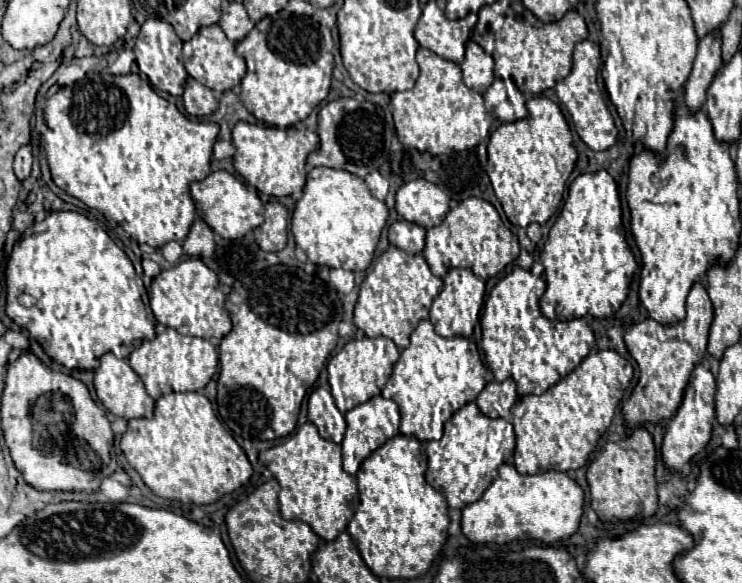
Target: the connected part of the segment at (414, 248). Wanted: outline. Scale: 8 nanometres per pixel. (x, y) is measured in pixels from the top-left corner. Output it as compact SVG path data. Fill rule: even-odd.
M396 221L388 229L388 241L394 247L406 251L408 255L422 253L422 249L424 249L424 235L426 235L424 227L420 227L416 223L408 223L408 221Z

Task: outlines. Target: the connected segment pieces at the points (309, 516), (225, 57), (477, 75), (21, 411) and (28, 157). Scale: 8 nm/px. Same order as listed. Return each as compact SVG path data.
M304 423L302 427L298 427L296 433L292 433L284 443L268 449L262 453L260 461L272 471L272 475L276 477L276 481L280 483L280 513L284 519L288 521L304 521L312 527L312 531L324 539L324 541L332 541L336 539L346 527L348 521L354 517L356 511L356 499L358 499L358 487L355 475L348 475L342 469L342 451L340 445L328 439L322 439L318 429L314 427L314 423Z
M220 25L202 27L190 41L184 43L184 67L190 77L194 77L202 85L210 87L212 91L220 91L220 93L240 85L242 77L246 75L244 59L236 55L234 43L224 35Z
M474 41L466 43L466 57L460 63L460 69L466 87L470 87L476 93L484 93L494 81L494 73L492 73L494 59Z
M26 351L16 361L8 363L8 375L4 383L6 385L2 395L2 431L12 461L26 479L26 483L40 491L92 493L98 489L104 477L114 473L110 469L110 449L114 443L110 421L106 417L106 411L92 401L88 387L80 379L74 379L72 375L60 371L52 371L32 351Z
M24 145L14 157L14 173L18 181L24 181L30 175L30 167L32 167L32 151L30 145Z

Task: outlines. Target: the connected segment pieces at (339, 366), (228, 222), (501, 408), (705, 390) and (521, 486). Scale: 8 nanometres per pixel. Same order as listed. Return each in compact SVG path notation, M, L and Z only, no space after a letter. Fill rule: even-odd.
M364 337L364 339L352 339L348 341L340 353L332 355L328 361L328 383L330 383L330 391L334 395L336 407L346 413L350 409L354 409L360 403L366 403L368 399L380 395L380 389L384 387L384 383L388 381L392 367L398 359L400 351L394 345L394 341L386 339L386 337Z
M228 171L210 173L204 181L190 183L190 195L196 203L198 215L208 223L208 227L224 239L244 237L248 231L260 227L264 223L264 205L256 193L256 189L238 181Z
M506 379L502 383L490 381L484 391L476 397L475 403L482 413L490 418L507 418L510 407L516 401L516 383Z
M696 365L696 369L692 371L692 377L688 381L688 385L684 387L684 395L682 395L682 403L676 409L676 415L668 421L666 427L666 435L662 441L662 459L666 463L666 467L678 471L678 473L690 473L690 459L692 455L696 455L698 451L702 451L706 447L706 443L710 441L712 435L712 423L714 423L714 393L716 393L716 379L712 375L712 371L706 365Z
M502 463L498 477L484 495L462 509L462 531L474 543L538 541L554 543L576 533L584 505L582 487L562 471L520 475L514 465Z

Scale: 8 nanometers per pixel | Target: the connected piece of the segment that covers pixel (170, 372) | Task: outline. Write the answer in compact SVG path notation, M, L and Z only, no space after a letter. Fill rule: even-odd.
M166 329L158 333L152 341L142 343L132 351L128 357L130 367L140 375L144 387L152 399L173 391L196 391L204 389L206 383L212 379L218 367L218 351L210 345L208 339L180 335L174 329Z

